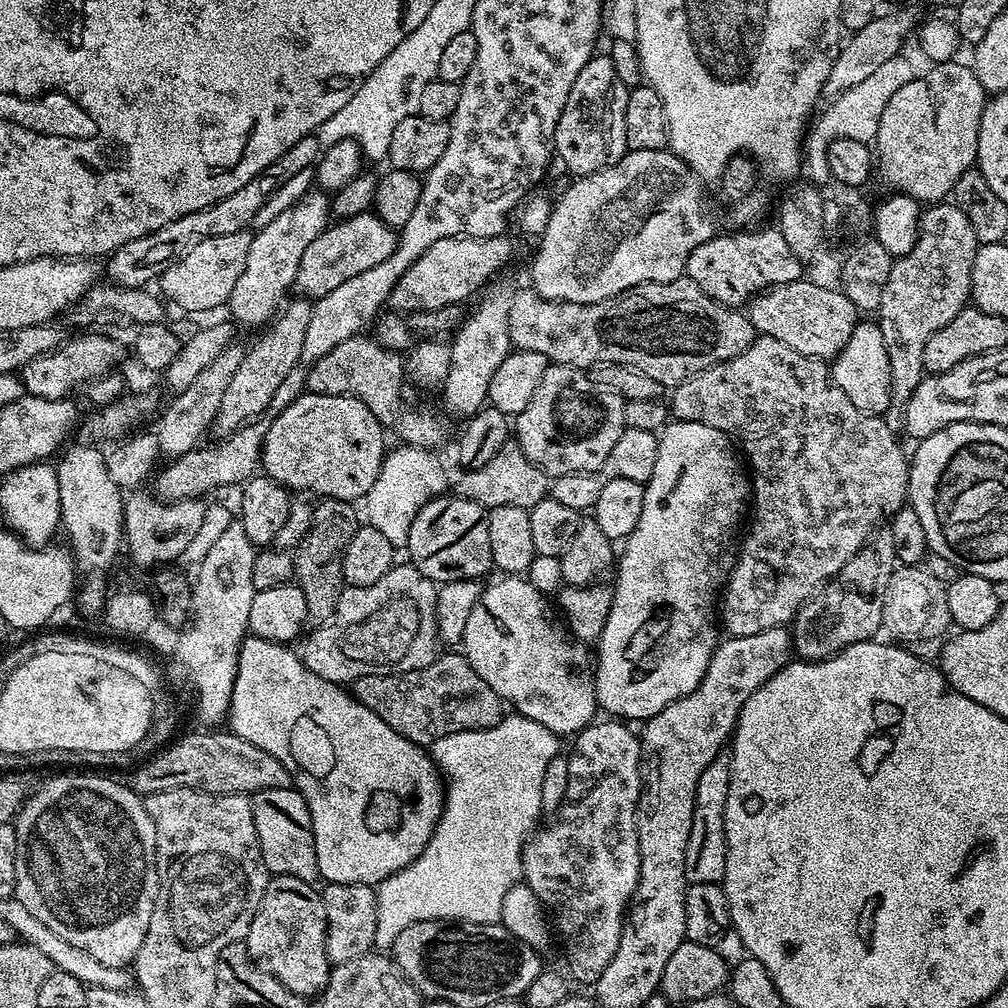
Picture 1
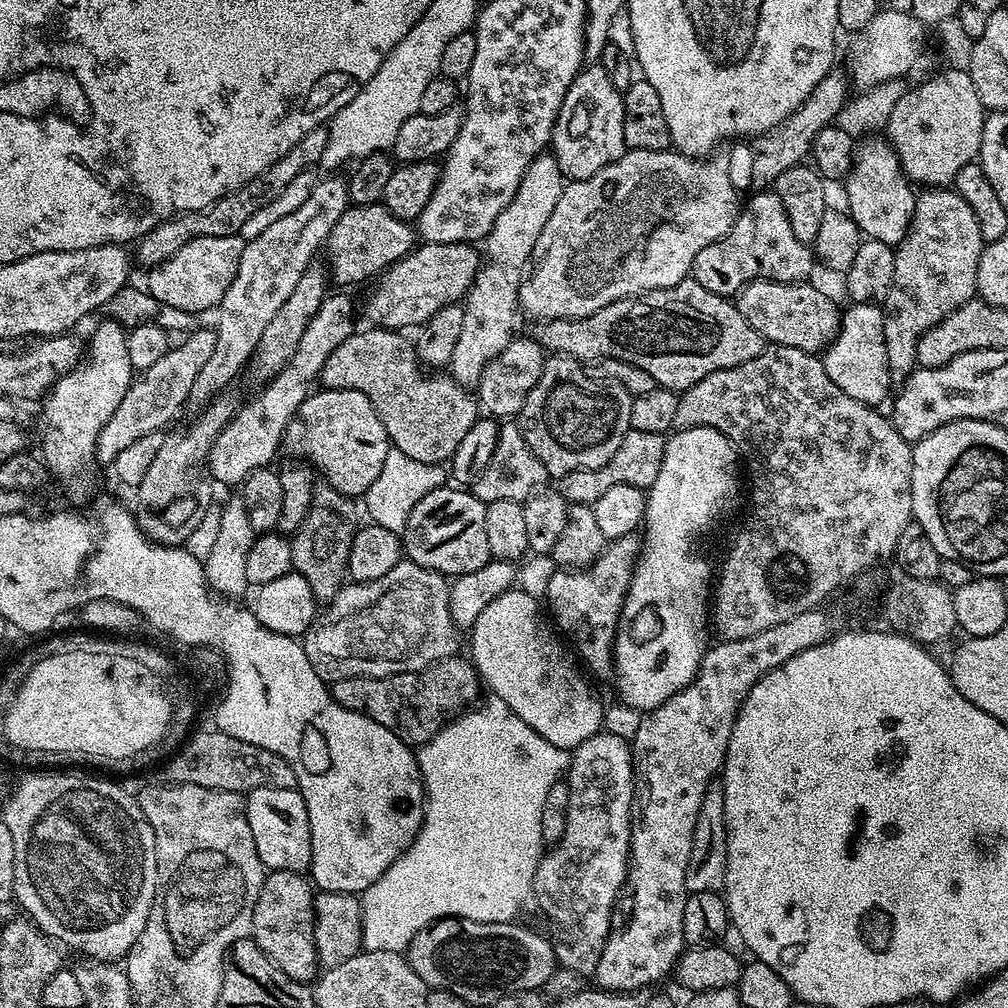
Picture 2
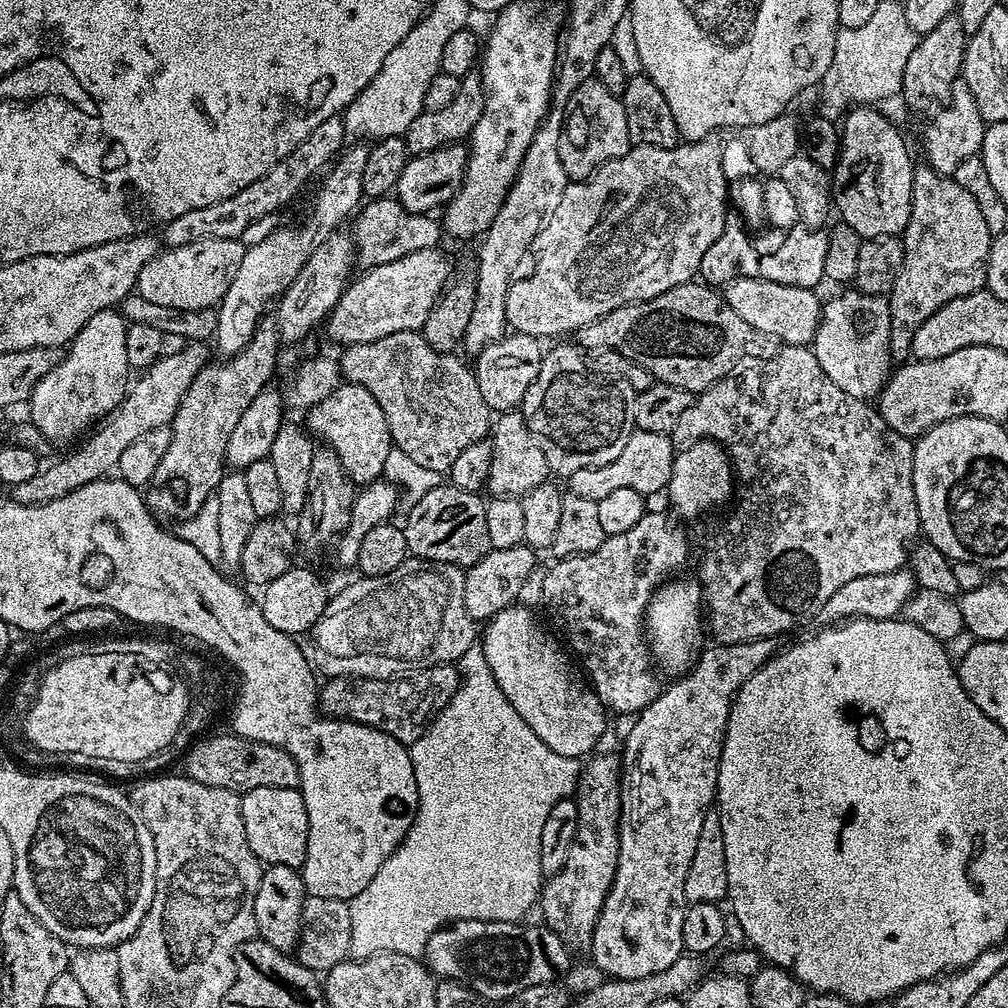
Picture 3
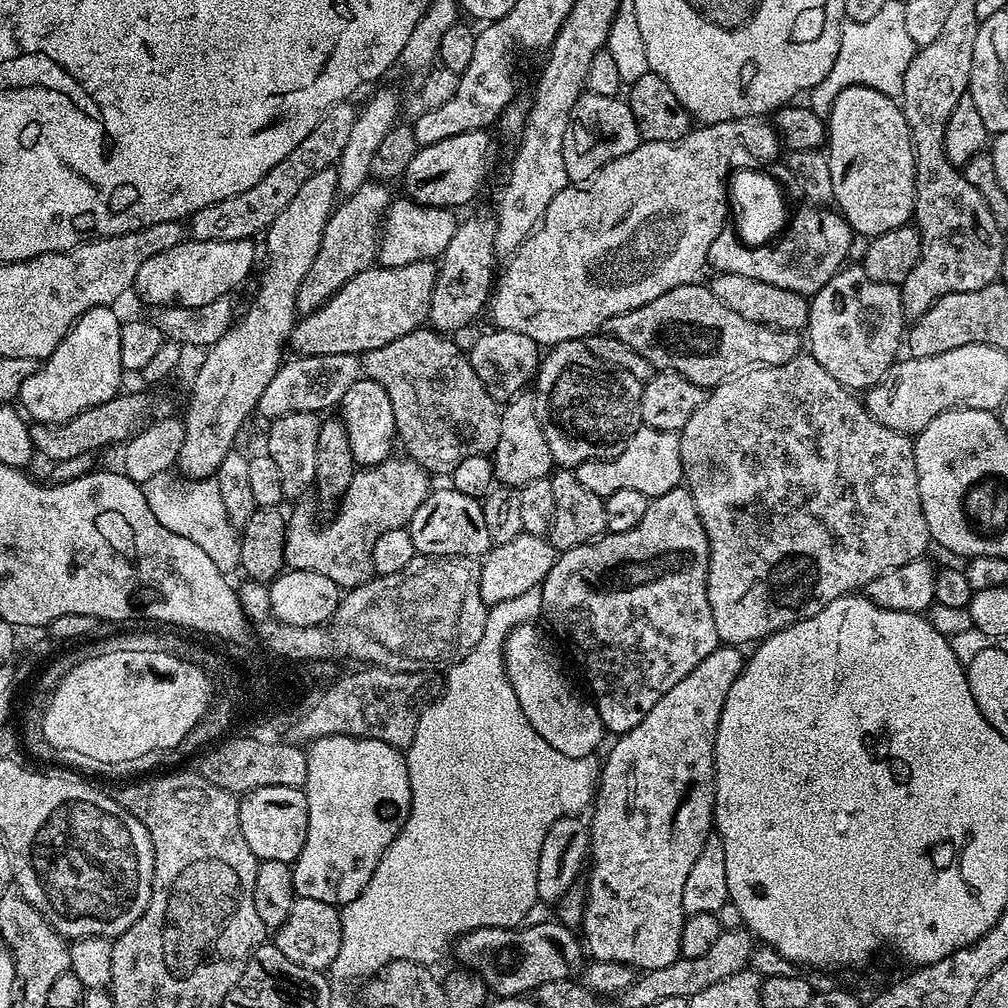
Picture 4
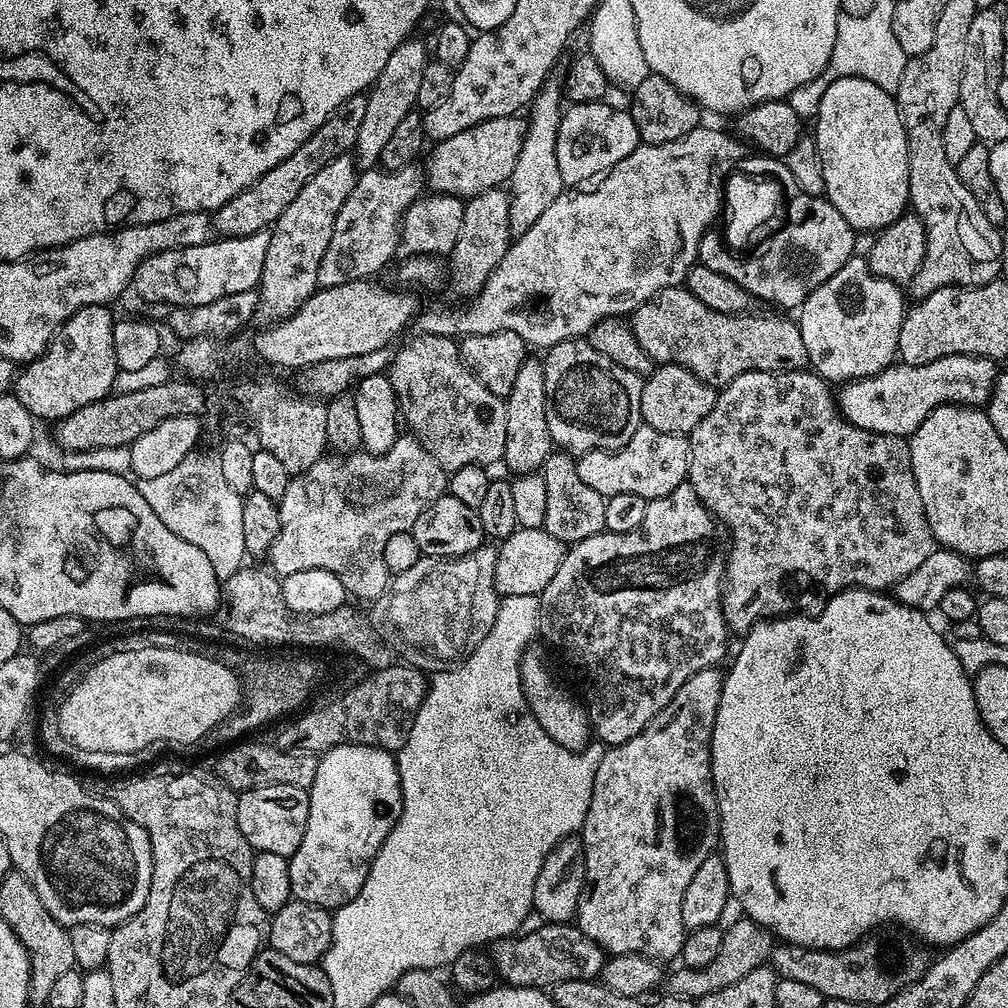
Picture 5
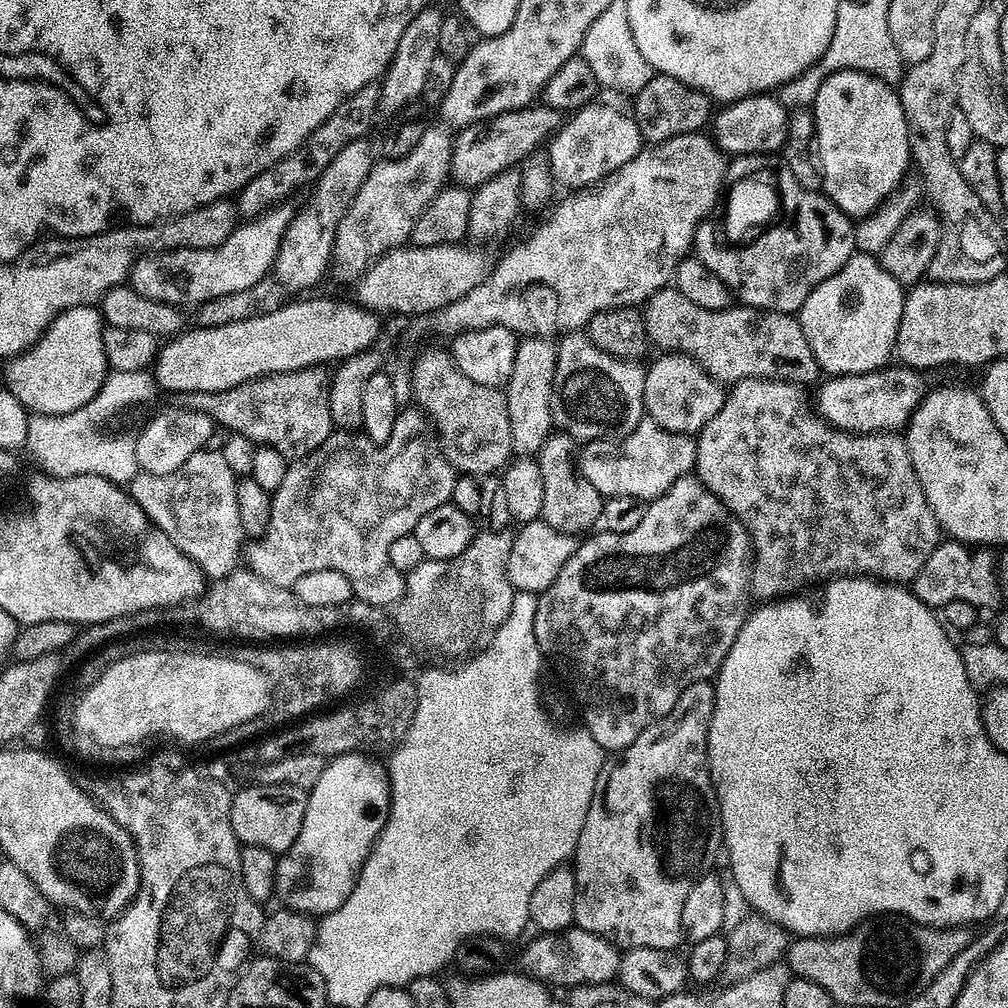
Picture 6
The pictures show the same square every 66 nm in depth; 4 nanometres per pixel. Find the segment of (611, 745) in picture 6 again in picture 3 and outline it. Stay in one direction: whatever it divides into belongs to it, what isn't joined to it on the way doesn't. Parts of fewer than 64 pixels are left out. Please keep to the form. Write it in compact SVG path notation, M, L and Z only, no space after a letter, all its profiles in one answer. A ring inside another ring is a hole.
M645 511L644 517L635 526L630 526L626 534L605 536L602 546L593 552L557 559L556 565L552 569L549 567L544 574L542 608L548 611L551 627L559 633L574 656L576 651L575 659L584 663L583 671L586 676L588 671L590 687L609 713L639 714L654 702L654 698L658 698L662 690L659 678L648 672L650 652L646 647L646 609L657 589L669 578L683 573L680 571L688 564L688 536L669 516L664 512Z

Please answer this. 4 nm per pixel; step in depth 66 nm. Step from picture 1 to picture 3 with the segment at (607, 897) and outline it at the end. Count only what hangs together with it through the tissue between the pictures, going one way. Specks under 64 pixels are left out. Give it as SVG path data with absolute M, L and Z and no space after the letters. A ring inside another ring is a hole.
M619 755L595 756L587 761L589 764L581 767L580 781L576 784L574 803L578 810L578 830L568 855L568 864L562 866L557 876L547 877L543 881L538 897L545 915L544 924L551 932L558 934L558 938L562 938L573 953L587 953L591 949L598 914L614 882L620 845L622 760Z

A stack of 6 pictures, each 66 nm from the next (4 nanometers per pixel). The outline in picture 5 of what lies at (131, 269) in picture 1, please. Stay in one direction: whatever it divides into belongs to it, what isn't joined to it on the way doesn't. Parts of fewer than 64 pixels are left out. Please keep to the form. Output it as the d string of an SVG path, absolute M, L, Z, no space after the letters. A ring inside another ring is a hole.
M357 94L351 96L349 100L344 100L328 120L322 122L318 130L314 130L312 137L301 148L294 150L294 154L290 154L290 158L278 162L278 166L270 169L261 180L254 182L234 198L230 198L230 202L226 202L221 208L217 208L214 213L215 235L220 238L249 236L255 232L271 229L282 214L282 210L286 210L286 206L290 206L290 202L298 198L298 190L302 190L302 186L306 186L306 182L310 182L310 178L314 178L314 174L318 174L322 166L355 149L359 126L362 125L362 114L366 114L367 102L367 95L364 94Z

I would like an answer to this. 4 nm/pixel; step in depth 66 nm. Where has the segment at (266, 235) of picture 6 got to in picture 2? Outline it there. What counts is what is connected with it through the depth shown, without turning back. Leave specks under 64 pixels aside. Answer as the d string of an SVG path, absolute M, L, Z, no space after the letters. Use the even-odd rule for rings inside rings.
M240 234L222 238L194 238L186 242L186 246L178 250L178 254L166 258L166 262L147 269L146 290L154 298L158 298L160 304L197 314L211 313L219 305L238 272L245 243L245 237Z

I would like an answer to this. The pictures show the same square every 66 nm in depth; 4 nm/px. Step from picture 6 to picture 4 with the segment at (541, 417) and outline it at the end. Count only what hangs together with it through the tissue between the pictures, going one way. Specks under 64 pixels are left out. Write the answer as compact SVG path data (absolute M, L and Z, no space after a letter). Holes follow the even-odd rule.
M532 394L513 396L501 407L500 421L502 430L498 430L498 446L490 454L493 477L505 488L524 488L530 482L545 479L553 471L554 461L550 454L550 446L546 446L546 434L542 434L542 426L536 413L536 397Z

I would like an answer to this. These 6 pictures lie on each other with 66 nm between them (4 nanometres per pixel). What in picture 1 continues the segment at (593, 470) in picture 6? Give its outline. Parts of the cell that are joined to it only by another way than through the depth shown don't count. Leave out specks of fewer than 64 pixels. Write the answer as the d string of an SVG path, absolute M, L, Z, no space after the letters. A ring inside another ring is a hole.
M625 427L622 438L610 450L610 458L598 466L593 472L575 472L565 476L557 476L551 481L551 499L562 502L562 506L570 506L574 511L584 514L586 510L595 509L598 502L598 494L606 487L606 482L614 482L614 478L630 478L630 482L647 484L654 474L654 461L658 458L659 435L650 430L638 430L637 428Z

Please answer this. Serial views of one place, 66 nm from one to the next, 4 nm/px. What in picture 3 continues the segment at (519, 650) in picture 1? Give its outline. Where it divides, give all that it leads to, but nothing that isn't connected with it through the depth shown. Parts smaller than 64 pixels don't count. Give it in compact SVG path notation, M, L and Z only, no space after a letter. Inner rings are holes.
M513 606L503 608L498 615L487 621L485 628L488 629L485 632L483 629L482 632L484 657L494 674L494 682L498 682L498 686L502 690L502 694L506 694L510 706L514 706L514 710L518 710L518 714L522 714L522 722L526 722L526 726L530 726L530 730L534 730L534 734L538 734L538 738L542 738L542 742L546 742L546 746L550 746L550 750L554 750L554 754L577 758L587 757L593 751L591 748L603 738L604 727L608 724L607 718L609 719L609 717L606 715L604 703L585 683L579 671L577 671L578 673L572 672L573 661L570 659L569 653L562 647L561 641L547 627L544 629L536 621L536 616L532 612L535 611L528 606Z

